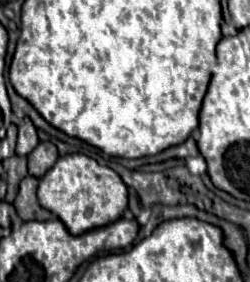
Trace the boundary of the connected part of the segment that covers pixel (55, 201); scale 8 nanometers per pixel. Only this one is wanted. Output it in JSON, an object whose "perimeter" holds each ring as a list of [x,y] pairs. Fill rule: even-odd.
{"perimeter":[[[73,153],[59,157],[59,161],[39,179],[37,199],[39,205],[51,211],[73,237],[79,237],[123,217],[127,209],[127,187],[113,169],[99,165],[87,155]]]}

